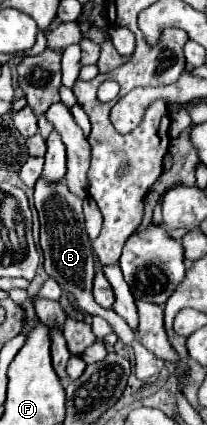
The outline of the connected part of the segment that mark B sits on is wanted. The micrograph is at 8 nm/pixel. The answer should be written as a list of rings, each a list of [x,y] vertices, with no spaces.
[[[41,178],[35,184],[35,208],[37,208],[39,220],[41,220],[41,250],[43,250],[43,266],[45,266],[45,272],[51,278],[55,278],[65,292],[69,292],[69,294],[75,296],[77,306],[85,314],[105,318],[111,324],[113,332],[119,336],[119,340],[123,344],[127,344],[127,346],[133,348],[133,352],[135,352],[135,372],[137,372],[137,378],[145,380],[145,378],[157,374],[165,366],[165,362],[159,362],[155,354],[151,354],[147,348],[143,348],[137,342],[137,338],[131,332],[129,324],[119,314],[115,314],[113,310],[105,310],[103,306],[99,306],[93,300],[91,286],[93,286],[93,274],[95,274],[95,268],[93,268],[95,254],[91,250],[87,232],[85,232],[85,226],[83,226],[83,200],[79,196],[75,196],[67,188],[67,184],[57,184],[57,188],[47,188],[47,186],[43,186],[43,178]]]

